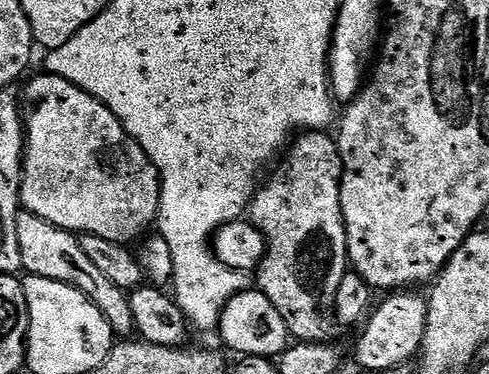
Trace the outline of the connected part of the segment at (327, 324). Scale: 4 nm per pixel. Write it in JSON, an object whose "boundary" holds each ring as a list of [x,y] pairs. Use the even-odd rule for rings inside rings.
{"boundary":[[[321,130],[307,131],[299,134],[289,148],[289,151],[291,150],[290,156],[288,156],[286,160],[283,158],[281,162],[273,168],[273,171],[275,170],[274,176],[272,176],[270,180],[267,178],[265,182],[259,186],[248,208],[249,222],[253,223],[256,229],[260,229],[260,233],[266,239],[266,255],[262,258],[262,263],[256,272],[257,290],[264,292],[268,297],[268,301],[272,301],[272,305],[276,305],[280,317],[284,317],[284,325],[288,325],[291,336],[293,336],[295,340],[303,343],[328,343],[335,338],[333,336],[334,330],[339,330],[340,324],[338,318],[334,315],[334,302],[336,301],[336,293],[340,289],[340,281],[344,281],[344,277],[346,276],[348,260],[350,258],[348,245],[346,244],[346,218],[342,212],[342,158],[340,157],[340,149],[338,148],[335,136],[333,134],[326,134],[330,133]]]}

